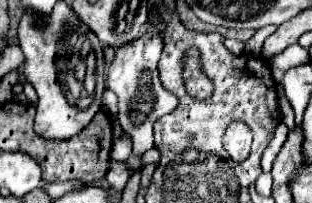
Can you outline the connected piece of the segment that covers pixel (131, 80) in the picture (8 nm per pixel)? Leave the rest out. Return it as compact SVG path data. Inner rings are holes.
M149 16L147 30L141 38L133 40L125 48L119 48L115 54L113 64L109 66L107 74L107 88L111 88L119 98L119 124L127 136L133 140L133 154L143 156L147 150L153 148L153 124L161 116L173 112L177 108L177 96L173 96L169 90L163 88L159 74L157 74L157 62L161 56L163 40L157 36L161 30L159 16Z

